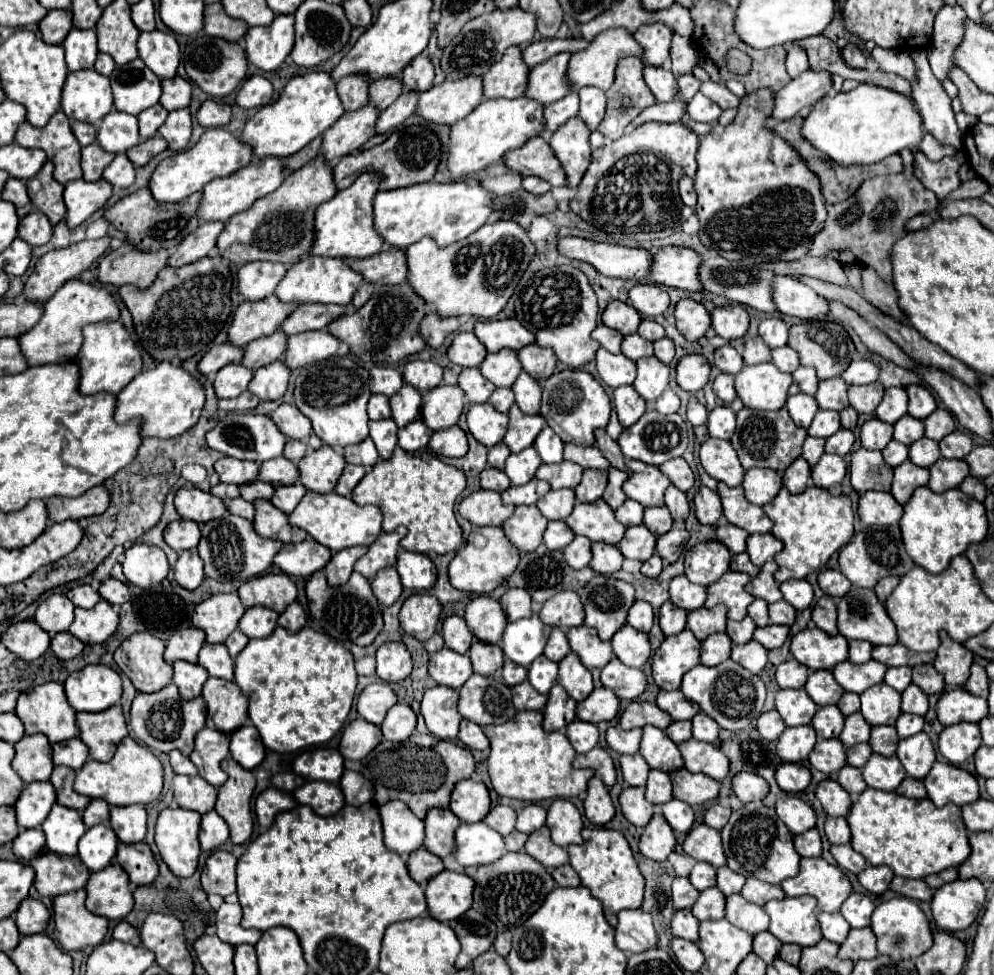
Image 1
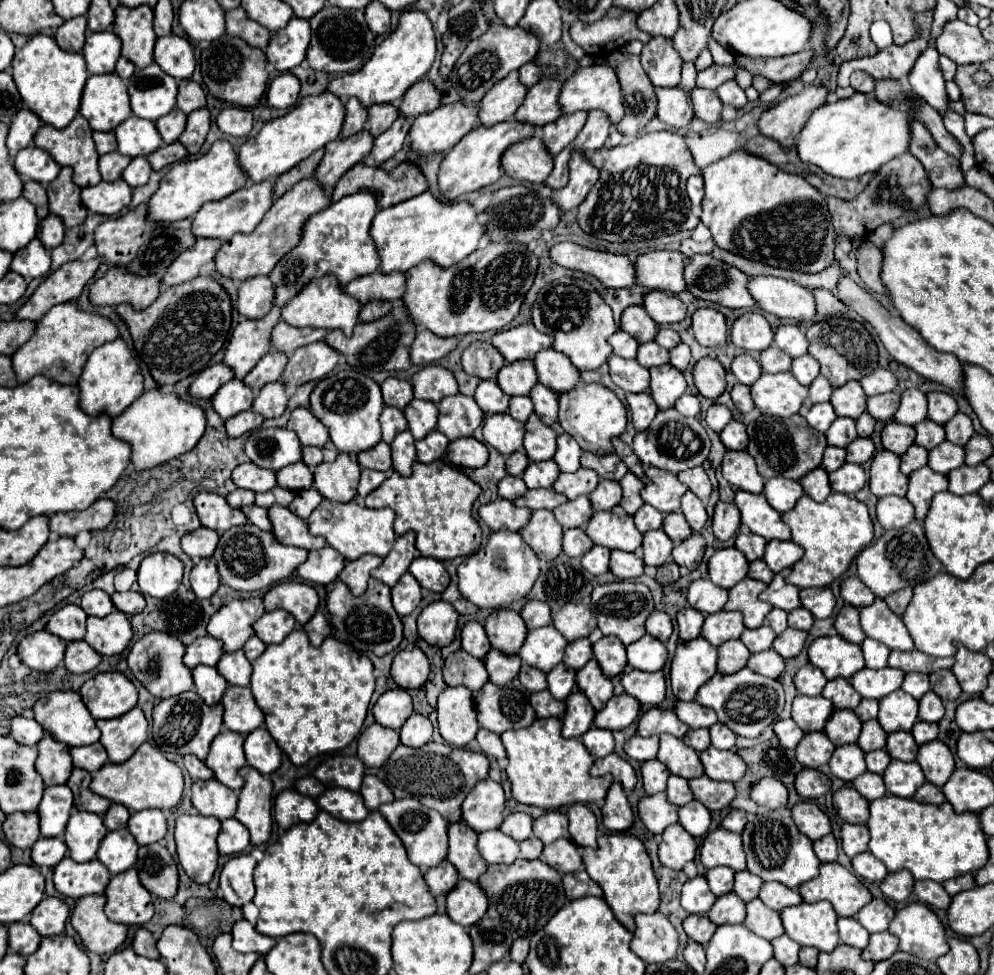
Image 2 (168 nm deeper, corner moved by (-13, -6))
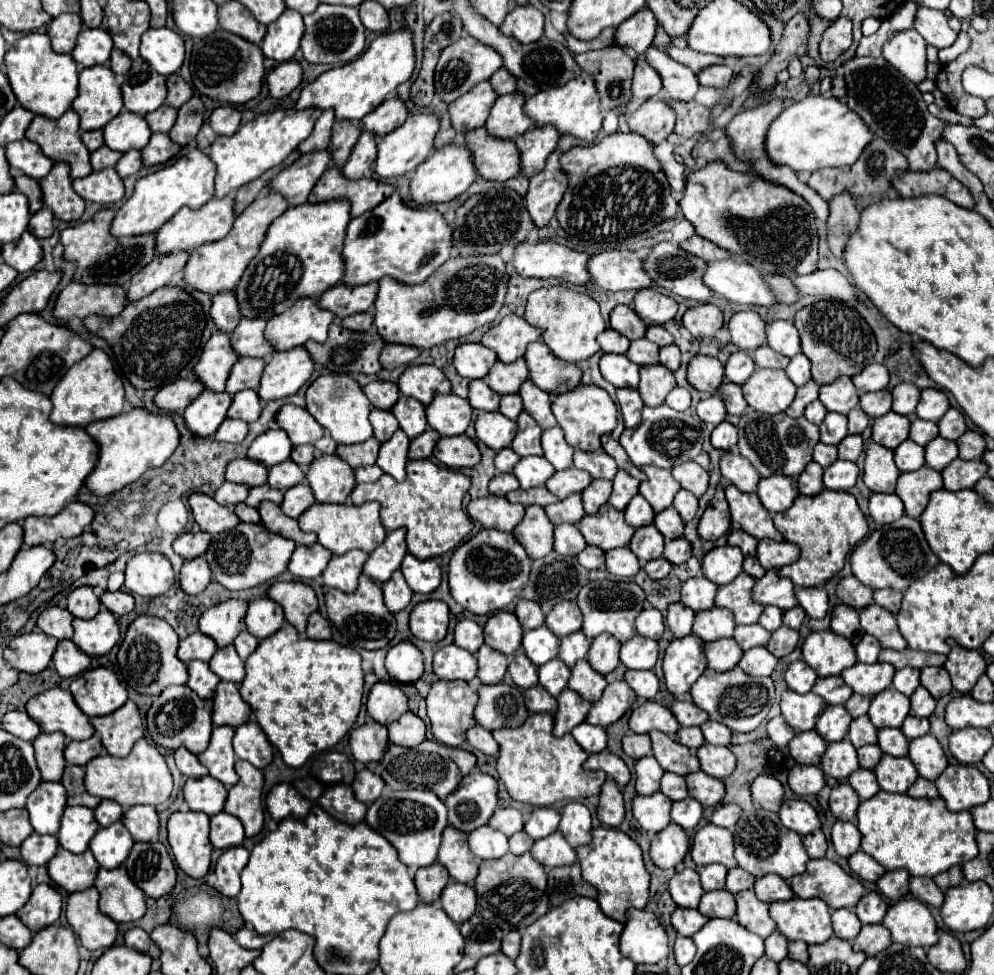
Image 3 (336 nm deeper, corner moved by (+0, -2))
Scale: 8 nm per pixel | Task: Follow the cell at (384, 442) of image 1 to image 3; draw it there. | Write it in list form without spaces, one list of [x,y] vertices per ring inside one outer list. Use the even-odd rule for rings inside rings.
[[[397,430],[391,440],[383,442],[379,448],[377,456],[377,466],[385,472],[391,474],[395,480],[405,480],[405,464],[407,464],[407,448],[409,448],[409,438],[405,436],[403,430]]]

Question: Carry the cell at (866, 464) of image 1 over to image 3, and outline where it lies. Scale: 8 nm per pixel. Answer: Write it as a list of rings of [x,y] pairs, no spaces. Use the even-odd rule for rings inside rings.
[[[871,442],[865,452],[863,482],[871,492],[895,492],[899,470],[893,462],[893,452],[881,444]]]

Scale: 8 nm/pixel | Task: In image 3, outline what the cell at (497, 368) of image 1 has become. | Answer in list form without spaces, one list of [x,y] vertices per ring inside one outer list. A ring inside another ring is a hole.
[[[523,358],[515,360],[515,362],[501,362],[497,360],[495,366],[491,368],[491,372],[487,374],[485,382],[497,392],[497,394],[515,394],[519,392],[519,386],[527,380],[529,376],[529,370],[527,370],[527,364]]]

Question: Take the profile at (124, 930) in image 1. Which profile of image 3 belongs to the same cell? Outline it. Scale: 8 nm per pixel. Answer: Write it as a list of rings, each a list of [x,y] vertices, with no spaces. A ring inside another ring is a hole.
[[[131,928],[125,932],[125,946],[135,948],[139,952],[145,952],[153,958],[159,958],[159,948],[153,944],[153,940],[149,938],[149,934],[141,928]]]

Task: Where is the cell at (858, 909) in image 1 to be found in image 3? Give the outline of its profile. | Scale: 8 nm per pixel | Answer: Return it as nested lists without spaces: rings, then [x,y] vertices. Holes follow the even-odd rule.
[[[869,892],[857,902],[853,912],[861,920],[861,924],[881,924],[883,916],[887,912],[887,906],[889,904],[877,892]]]

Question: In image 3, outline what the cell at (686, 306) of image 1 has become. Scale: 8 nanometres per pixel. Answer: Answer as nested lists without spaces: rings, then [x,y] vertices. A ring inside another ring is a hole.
[[[699,304],[699,306],[693,306],[685,312],[683,326],[697,340],[711,338],[723,326],[723,314],[713,304]]]

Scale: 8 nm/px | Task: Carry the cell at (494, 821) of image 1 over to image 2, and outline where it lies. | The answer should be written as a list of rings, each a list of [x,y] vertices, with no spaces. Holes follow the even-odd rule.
[[[516,812],[504,818],[500,830],[508,836],[512,836],[516,842],[522,842],[526,838],[532,836],[532,816],[524,814],[524,812]]]

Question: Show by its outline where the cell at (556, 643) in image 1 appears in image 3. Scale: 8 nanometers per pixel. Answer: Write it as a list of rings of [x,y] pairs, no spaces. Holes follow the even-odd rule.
[[[573,632],[565,638],[561,638],[561,646],[559,646],[559,658],[569,666],[573,668],[577,660],[585,658],[587,650],[589,650],[589,640],[583,636],[583,632]]]

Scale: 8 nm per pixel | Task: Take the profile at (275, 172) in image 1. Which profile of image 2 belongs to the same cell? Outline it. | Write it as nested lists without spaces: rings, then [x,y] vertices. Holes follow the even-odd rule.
[[[264,180],[264,184],[250,184],[248,188],[242,188],[230,196],[226,196],[220,202],[208,202],[204,208],[200,208],[192,220],[192,234],[196,238],[218,238],[218,240],[230,240],[238,232],[252,232],[262,216],[272,206],[272,180]]]

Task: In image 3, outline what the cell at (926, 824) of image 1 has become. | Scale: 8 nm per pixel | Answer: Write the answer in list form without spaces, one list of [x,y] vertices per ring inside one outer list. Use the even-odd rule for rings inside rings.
[[[877,792],[857,810],[857,826],[863,834],[861,848],[885,870],[905,868],[911,876],[937,876],[955,864],[977,856],[975,826],[969,812],[947,812],[941,798],[911,798],[907,794]]]

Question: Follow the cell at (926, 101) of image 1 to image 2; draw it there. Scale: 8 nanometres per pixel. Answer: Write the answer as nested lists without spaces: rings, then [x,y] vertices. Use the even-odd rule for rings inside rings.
[[[928,46],[912,66],[912,72],[908,74],[908,84],[932,108],[946,112],[948,96],[944,90],[944,78],[938,64],[938,56],[938,50],[934,46]]]

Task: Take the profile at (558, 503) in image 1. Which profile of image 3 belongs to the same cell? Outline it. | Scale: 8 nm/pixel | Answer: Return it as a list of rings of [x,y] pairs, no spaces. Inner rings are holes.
[[[569,494],[567,498],[545,506],[545,512],[549,520],[581,520],[585,516],[579,494]]]

